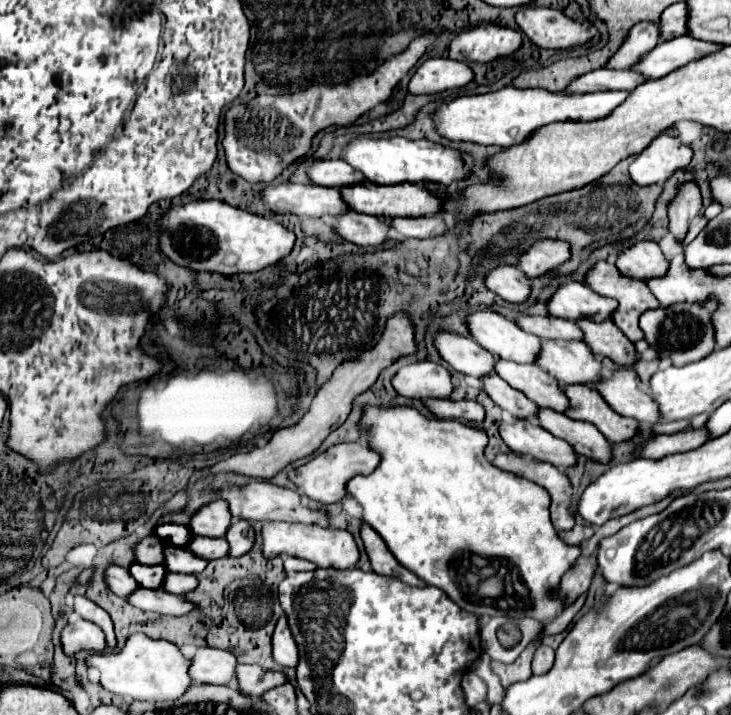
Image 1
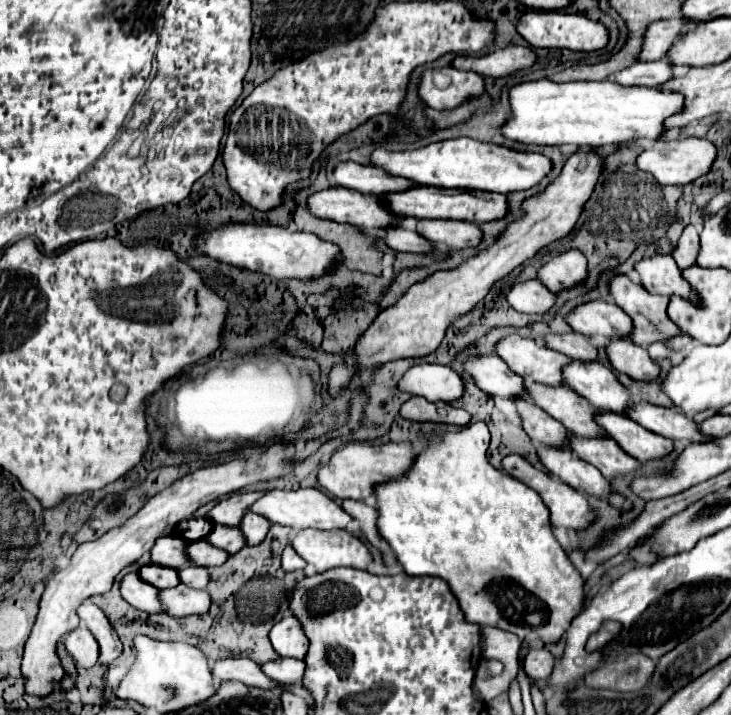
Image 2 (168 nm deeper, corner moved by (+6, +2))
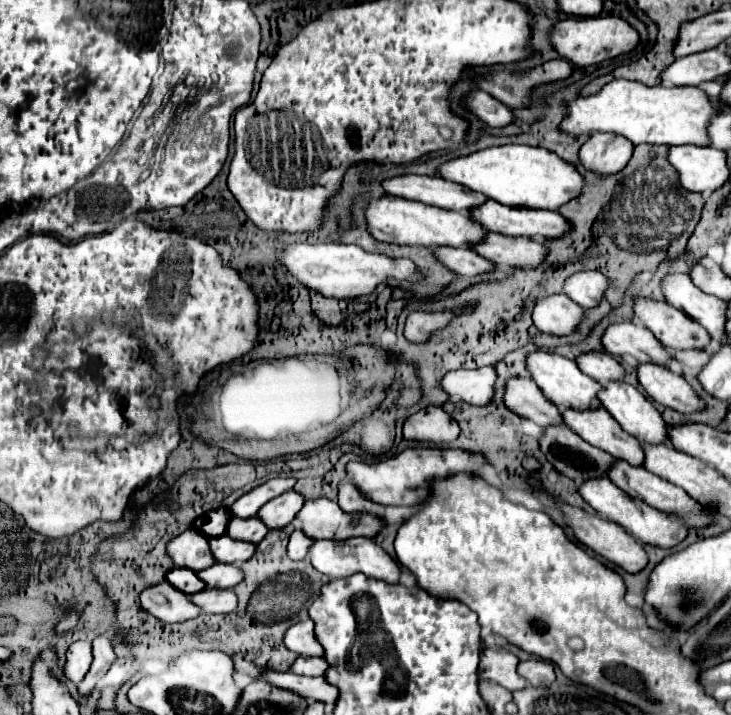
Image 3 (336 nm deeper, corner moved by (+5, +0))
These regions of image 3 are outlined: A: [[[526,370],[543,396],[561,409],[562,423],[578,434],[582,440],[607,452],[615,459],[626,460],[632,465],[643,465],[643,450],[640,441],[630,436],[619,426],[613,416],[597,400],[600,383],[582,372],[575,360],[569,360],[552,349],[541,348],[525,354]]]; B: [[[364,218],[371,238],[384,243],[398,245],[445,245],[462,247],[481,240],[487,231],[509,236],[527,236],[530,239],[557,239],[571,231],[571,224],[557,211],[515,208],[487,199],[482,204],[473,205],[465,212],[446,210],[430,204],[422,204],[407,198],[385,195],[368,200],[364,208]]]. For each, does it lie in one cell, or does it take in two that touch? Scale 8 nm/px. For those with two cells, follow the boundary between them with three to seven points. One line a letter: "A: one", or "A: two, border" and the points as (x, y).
A: two, border (600, 407), (586, 409), (564, 407), (561, 409)
B: two, border (465, 211), (469, 218), (487, 230)

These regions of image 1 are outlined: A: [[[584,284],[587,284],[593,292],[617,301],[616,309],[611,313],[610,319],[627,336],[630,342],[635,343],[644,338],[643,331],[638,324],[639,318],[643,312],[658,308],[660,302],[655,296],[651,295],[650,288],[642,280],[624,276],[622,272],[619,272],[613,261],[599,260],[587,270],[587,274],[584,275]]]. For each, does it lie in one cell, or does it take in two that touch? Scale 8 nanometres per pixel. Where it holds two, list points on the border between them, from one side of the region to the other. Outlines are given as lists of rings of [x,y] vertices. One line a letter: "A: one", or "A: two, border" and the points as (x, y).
A: one

